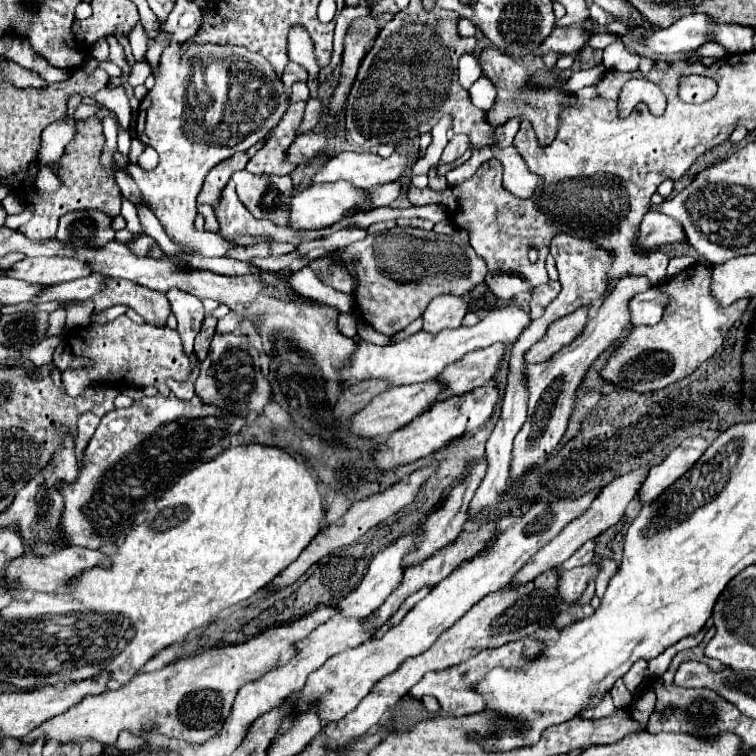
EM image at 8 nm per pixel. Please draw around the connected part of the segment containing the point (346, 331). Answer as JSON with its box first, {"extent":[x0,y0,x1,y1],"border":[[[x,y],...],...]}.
{"extent":[338,314,357,338],"border":[[[340,314],[338,316],[338,328],[340,332],[349,338],[354,338],[357,334],[356,320],[352,314]]]}

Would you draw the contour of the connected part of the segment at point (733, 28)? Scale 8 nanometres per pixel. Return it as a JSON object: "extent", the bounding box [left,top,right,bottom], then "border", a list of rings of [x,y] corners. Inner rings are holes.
{"extent":[644,14,754,54],"border":[[[690,14],[690,16],[682,16],[680,20],[676,20],[670,28],[658,28],[654,34],[644,38],[644,44],[652,52],[658,52],[658,54],[680,54],[680,52],[694,52],[708,42],[716,42],[716,44],[724,46],[728,52],[738,54],[738,52],[754,50],[752,38],[754,38],[754,32],[748,26],[740,26],[734,22],[716,22],[708,14]]]}

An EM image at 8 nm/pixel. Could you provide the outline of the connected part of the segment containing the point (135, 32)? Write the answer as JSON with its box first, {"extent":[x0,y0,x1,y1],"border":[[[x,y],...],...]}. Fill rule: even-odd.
{"extent":[129,21,149,62],"border":[[[139,21],[138,24],[132,29],[129,34],[129,42],[131,45],[132,54],[136,62],[141,62],[145,58],[148,50],[149,40],[147,39],[142,24]]]}

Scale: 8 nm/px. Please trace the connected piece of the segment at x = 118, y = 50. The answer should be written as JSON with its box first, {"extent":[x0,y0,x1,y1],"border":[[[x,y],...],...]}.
{"extent":[106,36,131,75],"border":[[[107,36],[106,39],[109,44],[110,60],[115,63],[124,74],[129,75],[131,73],[131,68],[127,65],[123,47],[113,36]]]}

